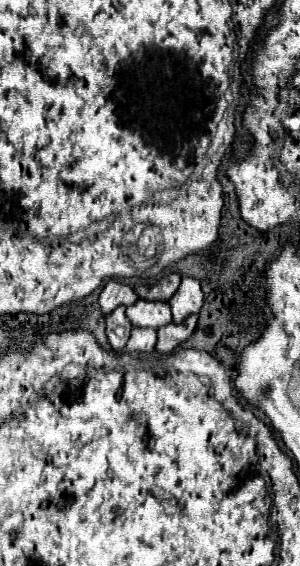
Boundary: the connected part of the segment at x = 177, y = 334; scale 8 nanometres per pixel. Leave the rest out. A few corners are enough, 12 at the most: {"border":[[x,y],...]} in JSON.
{"border":[[198,316],[158,328],[158,352],[172,352],[194,330]]}

